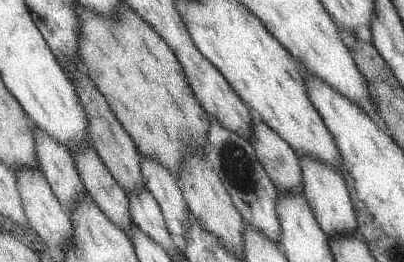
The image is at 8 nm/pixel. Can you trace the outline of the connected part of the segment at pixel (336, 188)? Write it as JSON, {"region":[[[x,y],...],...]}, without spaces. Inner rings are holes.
{"region":[[[306,155],[299,156],[302,173],[302,191],[309,202],[314,218],[320,228],[330,237],[340,235],[356,235],[357,220],[354,207],[350,198],[347,184],[344,182],[342,173],[336,167],[319,160],[311,159]]]}

